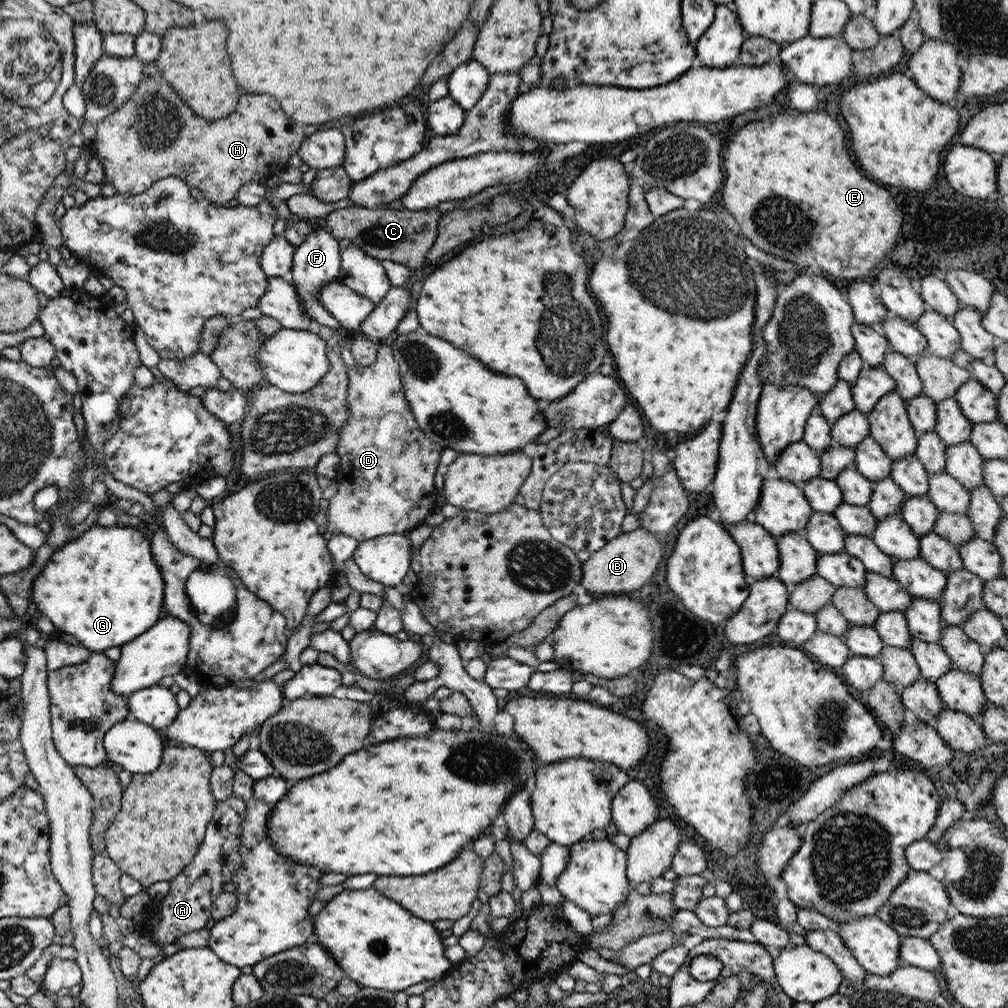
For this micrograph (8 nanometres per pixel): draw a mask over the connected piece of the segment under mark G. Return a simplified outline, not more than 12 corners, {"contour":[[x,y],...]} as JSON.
{"contour":[[93,524],[31,601],[90,651],[163,616],[149,538]]}

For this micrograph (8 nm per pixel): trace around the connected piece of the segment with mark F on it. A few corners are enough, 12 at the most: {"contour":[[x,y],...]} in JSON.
{"contour":[[312,225],[294,247],[291,283],[312,325],[339,322],[319,287],[340,270],[338,240]]}

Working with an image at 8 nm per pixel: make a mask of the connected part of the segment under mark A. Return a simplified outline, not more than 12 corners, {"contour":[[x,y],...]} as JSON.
{"contour":[[217,801],[205,838],[134,926],[153,944],[205,929],[239,867],[245,802]]}

